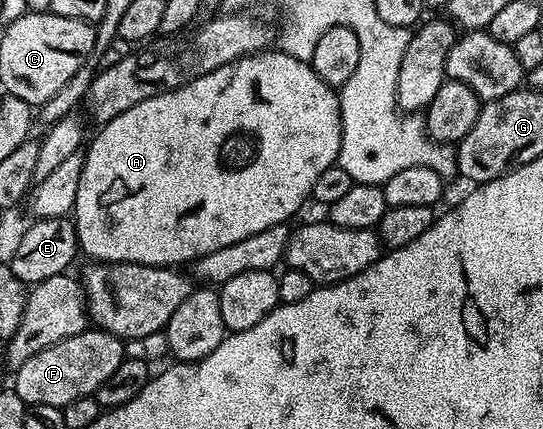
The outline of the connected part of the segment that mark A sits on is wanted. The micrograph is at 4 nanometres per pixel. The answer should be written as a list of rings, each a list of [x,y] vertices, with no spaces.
[[[267,48],[260,51],[259,54],[249,54],[243,58],[237,58],[235,62],[224,64],[220,68],[216,68],[212,72],[208,72],[204,76],[200,76],[196,80],[192,80],[188,84],[184,84],[175,90],[165,90],[163,94],[152,96],[148,100],[140,100],[140,104],[136,104],[132,108],[128,108],[124,112],[120,112],[120,116],[116,116],[109,124],[103,125],[102,130],[94,139],[89,139],[88,145],[84,150],[82,160],[82,171],[80,172],[80,186],[76,188],[76,196],[78,199],[74,201],[72,218],[74,227],[76,228],[76,236],[78,237],[78,248],[83,255],[87,254],[87,259],[96,262],[131,262],[132,264],[144,264],[145,266],[165,266],[167,268],[177,267],[177,262],[186,262],[192,264],[200,256],[208,256],[208,252],[216,252],[216,248],[228,248],[228,244],[236,244],[236,240],[245,240],[248,236],[256,236],[256,232],[264,232],[264,228],[272,228],[281,222],[289,223],[290,217],[301,208],[307,201],[311,201],[313,185],[319,179],[320,174],[328,169],[329,166],[335,165],[338,161],[338,153],[340,152],[340,140],[342,139],[342,109],[340,108],[340,94],[335,87],[324,84],[324,80],[320,80],[320,76],[316,76],[316,72],[310,66],[309,61],[297,58],[294,54],[285,54],[279,48]]]

